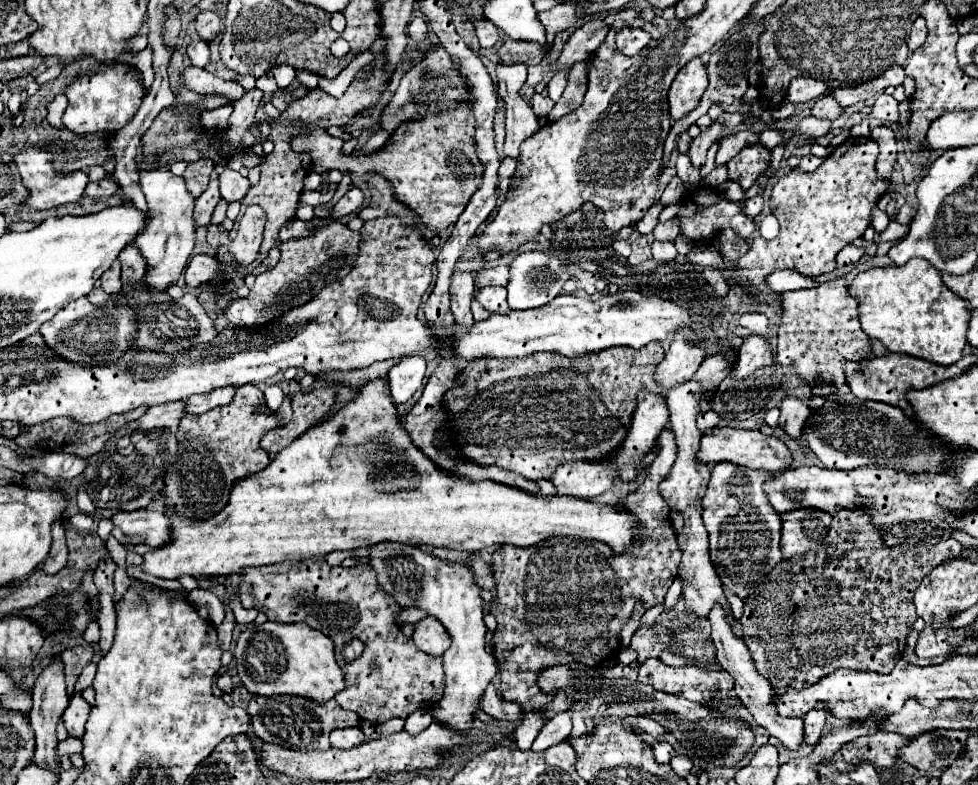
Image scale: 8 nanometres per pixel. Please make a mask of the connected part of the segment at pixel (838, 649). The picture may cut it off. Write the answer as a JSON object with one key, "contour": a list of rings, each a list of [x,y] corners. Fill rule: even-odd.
{"contour":[[[872,509],[838,511],[830,527],[830,537],[834,543],[824,541],[816,551],[786,559],[782,565],[776,565],[764,577],[762,585],[756,587],[754,595],[750,595],[744,603],[740,623],[746,633],[746,645],[754,655],[756,669],[768,677],[774,689],[804,689],[840,667],[890,673],[896,661],[902,657],[906,637],[918,619],[912,601],[914,591],[936,565],[962,553],[962,545],[956,539],[940,541],[936,545],[912,541],[886,547],[878,529],[868,523],[870,513]]]}

